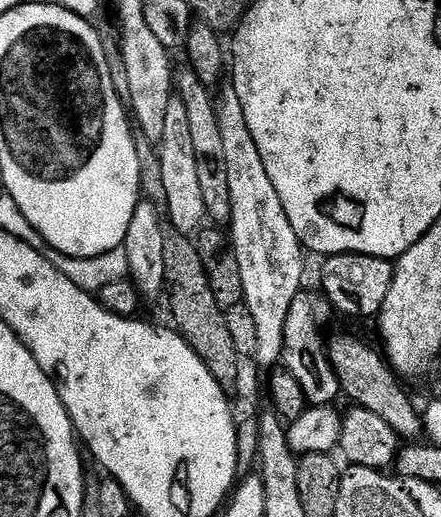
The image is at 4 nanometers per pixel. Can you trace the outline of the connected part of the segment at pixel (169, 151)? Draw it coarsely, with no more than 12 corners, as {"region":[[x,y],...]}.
{"region":[[173,99],[158,142],[162,201],[175,232],[206,214],[186,109]]}

